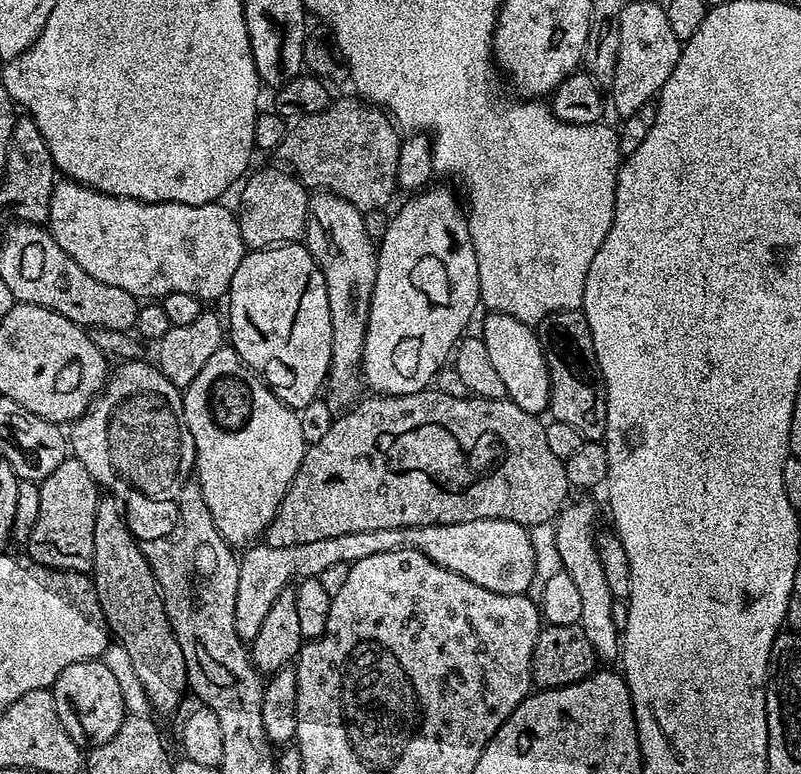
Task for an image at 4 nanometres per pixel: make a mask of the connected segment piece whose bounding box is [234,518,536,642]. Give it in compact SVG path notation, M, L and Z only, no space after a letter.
M482 518L474 522L458 522L457 524L431 524L430 526L422 526L421 528L395 528L394 530L362 530L362 534L338 534L338 538L322 538L322 542L306 542L302 546L270 546L263 542L257 542L247 549L239 557L240 569L238 570L238 598L234 598L234 624L238 630L238 638L245 642L250 642L254 638L258 638L258 630L262 630L262 621L266 618L266 613L270 611L270 606L274 606L274 598L278 598L278 594L282 594L282 590L289 587L293 582L299 581L301 578L318 578L322 574L322 570L326 570L329 566L338 566L346 564L351 566L354 562L358 562L362 558L370 558L370 554L382 554L386 550L398 550L399 548L413 548L422 554L426 554L428 558L433 560L438 566L442 566L446 570L458 573L462 578L466 578L470 582L474 582L474 586L482 586L486 590L494 590L498 594L510 594L511 596L523 596L529 591L528 587L533 587L536 578L536 559L534 558L534 546L532 545L532 533L527 527L518 522L510 522L509 520L495 520L494 518Z

